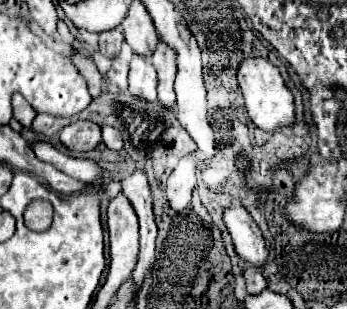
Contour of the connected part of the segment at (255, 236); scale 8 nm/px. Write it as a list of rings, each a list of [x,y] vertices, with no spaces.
[[[234,202],[232,208],[224,210],[224,222],[234,240],[236,254],[244,262],[248,262],[256,268],[262,268],[268,260],[270,246],[268,246],[266,238],[262,236],[262,230],[254,224],[250,212],[246,212],[246,208],[242,204]]]

